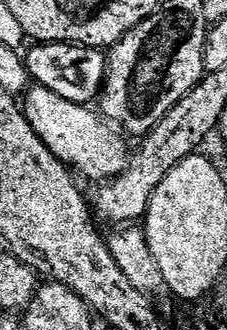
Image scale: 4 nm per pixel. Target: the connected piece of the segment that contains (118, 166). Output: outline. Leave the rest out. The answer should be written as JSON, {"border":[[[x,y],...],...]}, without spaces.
{"border":[[[38,85],[28,86],[21,106],[29,125],[33,125],[37,137],[41,137],[49,153],[53,153],[53,157],[57,157],[72,172],[80,171],[85,178],[94,181],[110,181],[126,169],[128,140],[98,110],[65,101],[65,97],[57,97],[57,93]]]}

